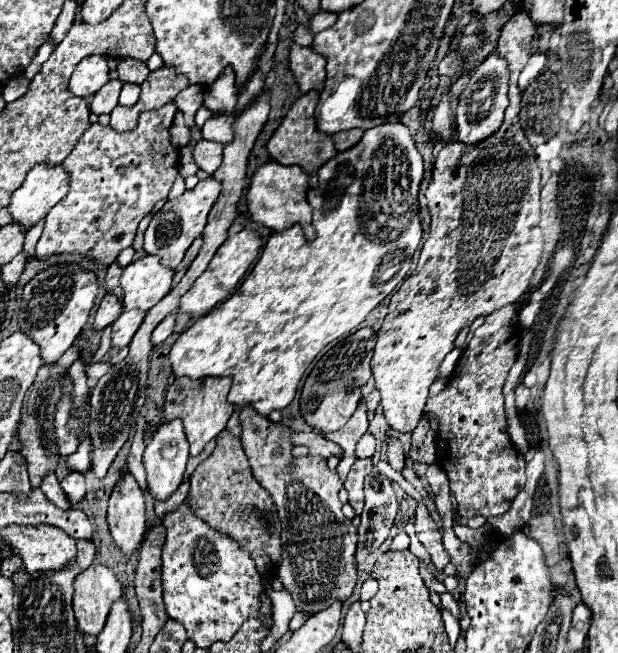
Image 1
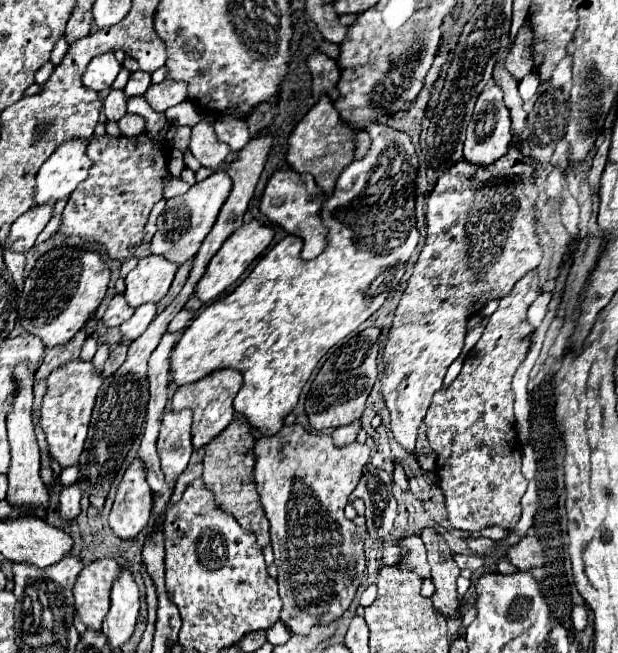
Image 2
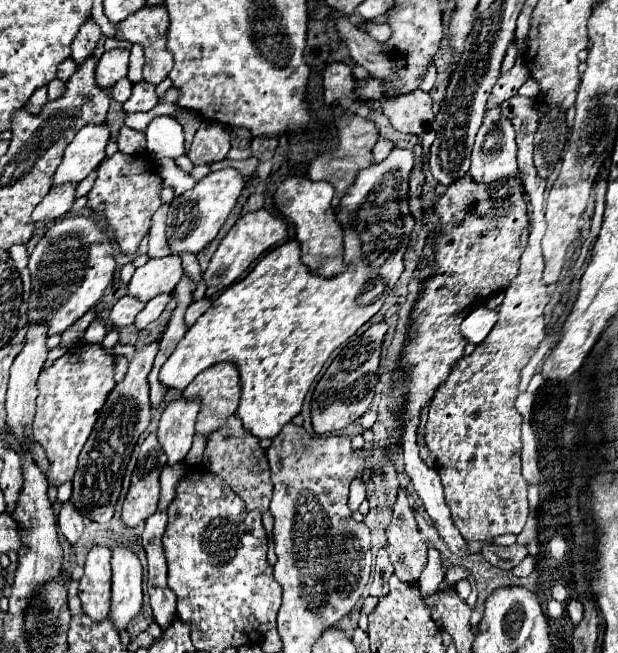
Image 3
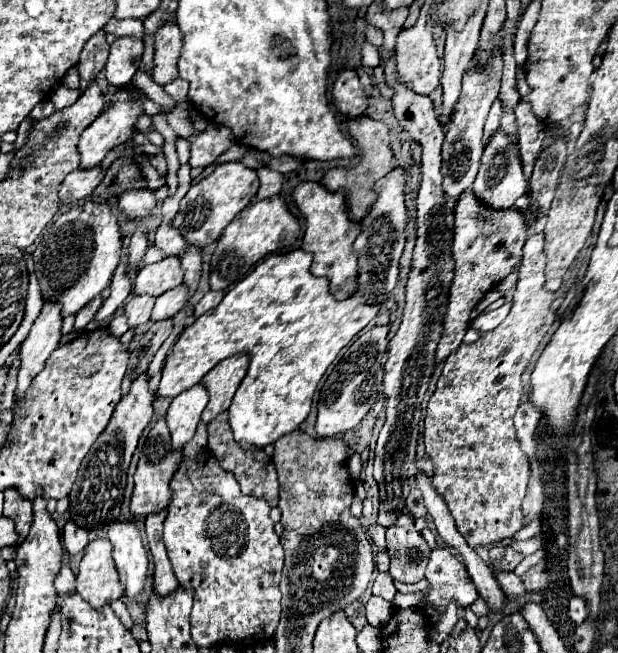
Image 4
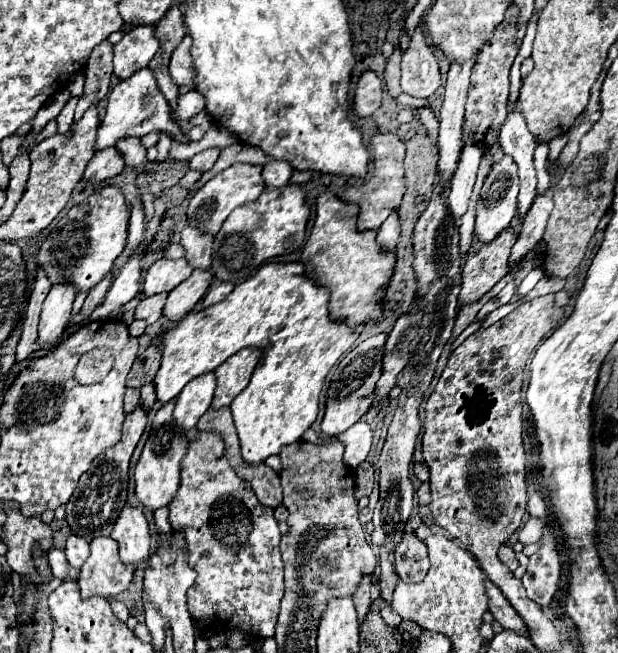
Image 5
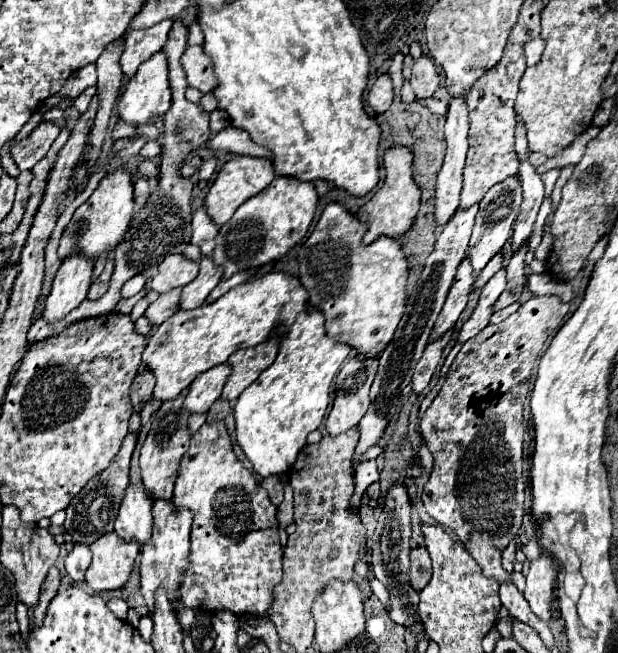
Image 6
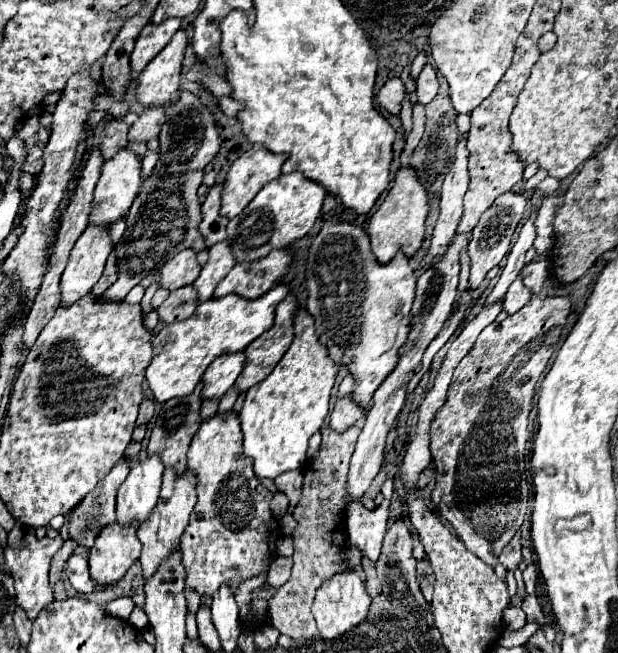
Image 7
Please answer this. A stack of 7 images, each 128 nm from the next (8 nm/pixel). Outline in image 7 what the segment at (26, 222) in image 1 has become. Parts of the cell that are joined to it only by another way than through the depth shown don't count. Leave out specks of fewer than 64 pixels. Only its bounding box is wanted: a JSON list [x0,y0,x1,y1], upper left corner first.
[136,30,186,108]

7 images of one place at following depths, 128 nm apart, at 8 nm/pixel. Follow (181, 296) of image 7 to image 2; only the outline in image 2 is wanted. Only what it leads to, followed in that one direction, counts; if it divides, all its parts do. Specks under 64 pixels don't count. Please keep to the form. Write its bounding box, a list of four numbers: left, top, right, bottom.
[102,294,134,326]

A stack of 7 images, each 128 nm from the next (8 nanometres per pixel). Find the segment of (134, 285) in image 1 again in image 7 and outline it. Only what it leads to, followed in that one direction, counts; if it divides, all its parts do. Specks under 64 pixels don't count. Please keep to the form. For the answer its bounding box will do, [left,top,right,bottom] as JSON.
[160,250,200,290]

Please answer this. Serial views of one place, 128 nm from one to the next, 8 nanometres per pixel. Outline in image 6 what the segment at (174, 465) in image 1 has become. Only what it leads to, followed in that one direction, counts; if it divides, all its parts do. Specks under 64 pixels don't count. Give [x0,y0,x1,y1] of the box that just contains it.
[184,364,228,414]

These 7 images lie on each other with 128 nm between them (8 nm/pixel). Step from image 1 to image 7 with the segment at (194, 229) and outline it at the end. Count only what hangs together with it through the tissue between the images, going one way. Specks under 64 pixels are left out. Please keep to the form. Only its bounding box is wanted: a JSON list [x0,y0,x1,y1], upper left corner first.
[220,148,286,218]

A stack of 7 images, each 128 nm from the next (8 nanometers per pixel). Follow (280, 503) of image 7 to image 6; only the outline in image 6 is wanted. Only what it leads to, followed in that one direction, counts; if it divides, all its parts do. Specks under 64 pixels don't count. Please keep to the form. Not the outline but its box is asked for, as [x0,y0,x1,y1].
[260,476,284,506]

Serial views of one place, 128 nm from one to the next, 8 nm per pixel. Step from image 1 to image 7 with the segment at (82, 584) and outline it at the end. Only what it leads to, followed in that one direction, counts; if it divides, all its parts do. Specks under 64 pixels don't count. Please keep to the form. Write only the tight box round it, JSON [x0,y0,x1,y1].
[90,524,140,586]

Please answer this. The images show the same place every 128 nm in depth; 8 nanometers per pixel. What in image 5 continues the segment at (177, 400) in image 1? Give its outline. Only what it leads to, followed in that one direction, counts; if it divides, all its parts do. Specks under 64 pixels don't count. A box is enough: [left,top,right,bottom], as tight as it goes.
[212,348,260,408]

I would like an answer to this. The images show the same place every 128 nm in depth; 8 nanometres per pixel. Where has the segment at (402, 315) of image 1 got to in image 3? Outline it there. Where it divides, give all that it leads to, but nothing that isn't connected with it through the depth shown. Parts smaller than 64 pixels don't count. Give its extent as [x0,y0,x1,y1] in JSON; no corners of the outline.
[400,176,528,556]

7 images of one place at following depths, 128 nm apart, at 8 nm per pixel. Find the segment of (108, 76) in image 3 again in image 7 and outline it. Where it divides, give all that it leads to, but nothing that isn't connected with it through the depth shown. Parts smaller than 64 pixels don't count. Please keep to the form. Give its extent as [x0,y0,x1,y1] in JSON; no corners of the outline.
[130,18,180,74]

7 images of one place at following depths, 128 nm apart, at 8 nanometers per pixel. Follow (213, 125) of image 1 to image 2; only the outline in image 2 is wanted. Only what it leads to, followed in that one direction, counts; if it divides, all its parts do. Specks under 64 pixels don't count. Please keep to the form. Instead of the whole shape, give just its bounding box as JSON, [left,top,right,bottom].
[214,114,250,152]

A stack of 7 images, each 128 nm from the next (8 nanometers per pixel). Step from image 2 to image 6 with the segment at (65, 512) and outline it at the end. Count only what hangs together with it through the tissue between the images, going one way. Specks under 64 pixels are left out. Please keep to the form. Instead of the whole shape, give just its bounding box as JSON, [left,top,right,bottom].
[66,544,90,580]

